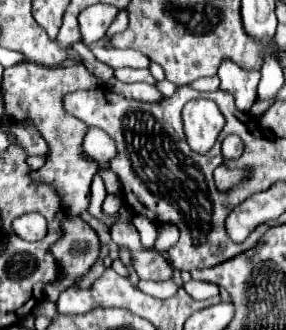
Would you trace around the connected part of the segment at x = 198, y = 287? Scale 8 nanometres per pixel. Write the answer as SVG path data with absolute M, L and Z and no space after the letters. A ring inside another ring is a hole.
M188 281L182 287L192 299L210 299L218 295L218 285L208 281Z

